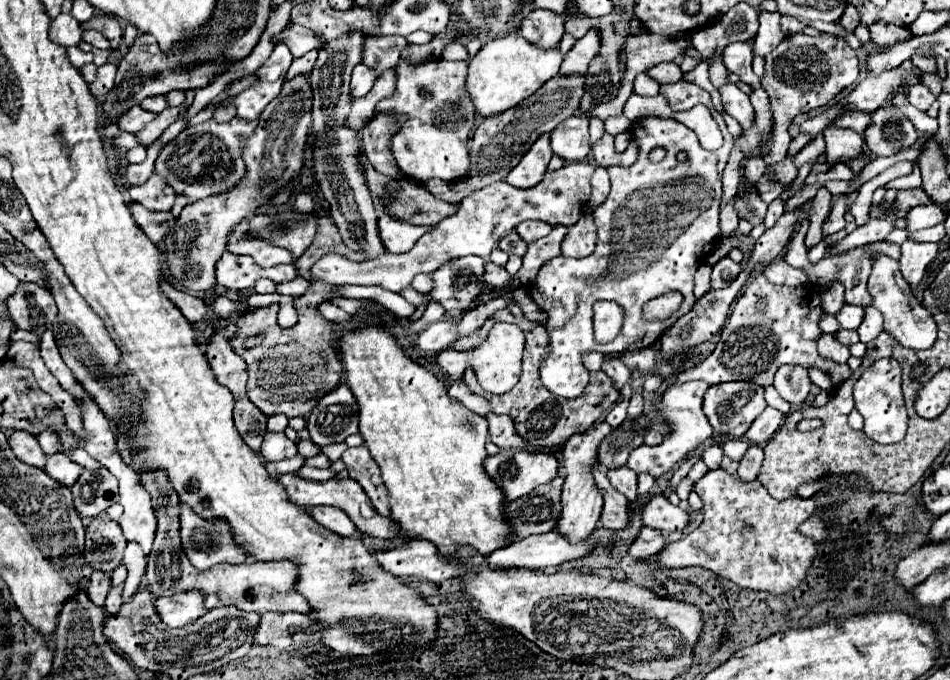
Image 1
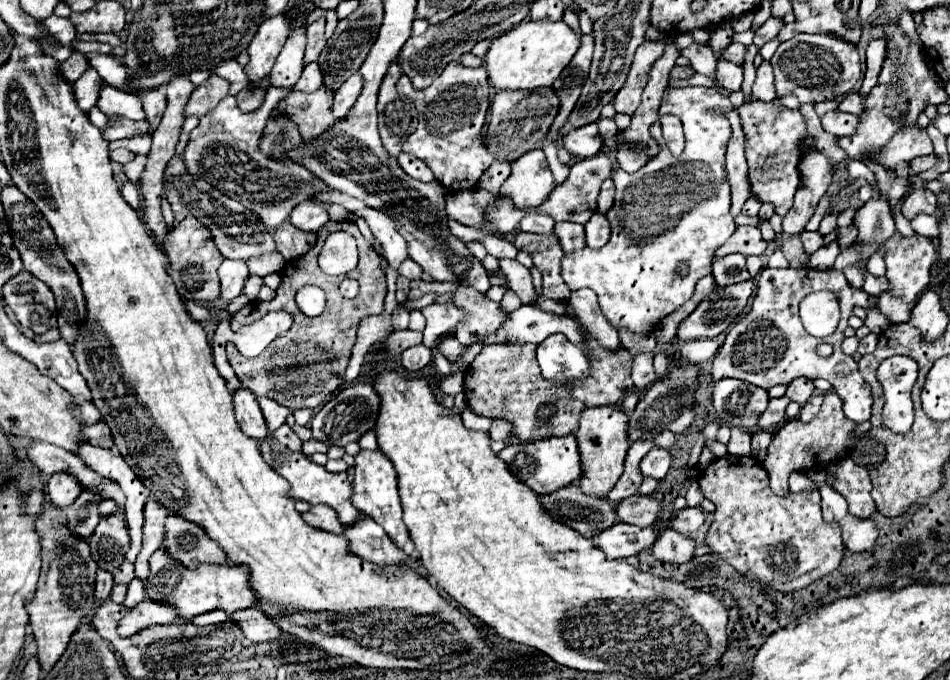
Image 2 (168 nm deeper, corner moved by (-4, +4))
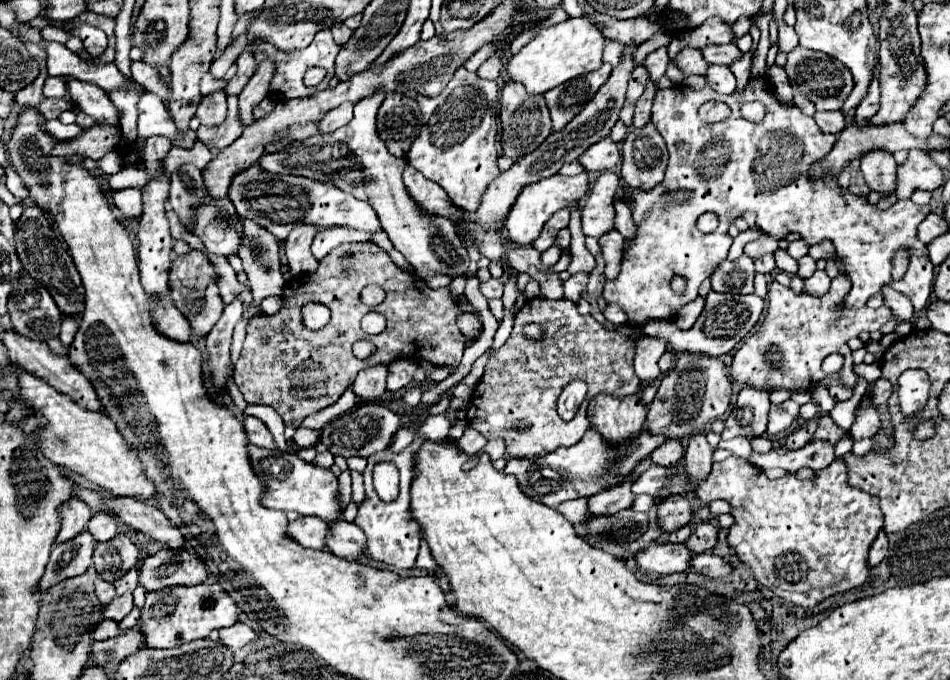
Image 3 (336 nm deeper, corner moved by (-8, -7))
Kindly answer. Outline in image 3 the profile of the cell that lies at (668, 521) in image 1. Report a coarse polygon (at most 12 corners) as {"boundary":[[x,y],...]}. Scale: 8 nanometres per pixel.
{"boundary":[[700,522],[686,548],[694,554],[716,544],[716,526]]}

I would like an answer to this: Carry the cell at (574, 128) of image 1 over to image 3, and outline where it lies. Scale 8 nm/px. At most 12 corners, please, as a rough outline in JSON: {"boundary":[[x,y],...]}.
{"boundary":[[610,138],[592,144],[578,160],[586,172],[612,170],[620,150]]}

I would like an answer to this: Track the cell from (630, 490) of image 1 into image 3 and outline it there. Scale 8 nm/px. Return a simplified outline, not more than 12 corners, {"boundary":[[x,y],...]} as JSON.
{"boundary":[[650,458],[634,468],[632,476],[616,488],[598,492],[588,512],[618,514],[634,500],[630,486],[648,466]]}

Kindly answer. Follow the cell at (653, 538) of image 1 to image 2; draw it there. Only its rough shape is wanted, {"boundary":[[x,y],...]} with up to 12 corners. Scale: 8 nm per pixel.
{"boundary":[[662,529],[652,555],[668,563],[694,559],[696,541]]}

